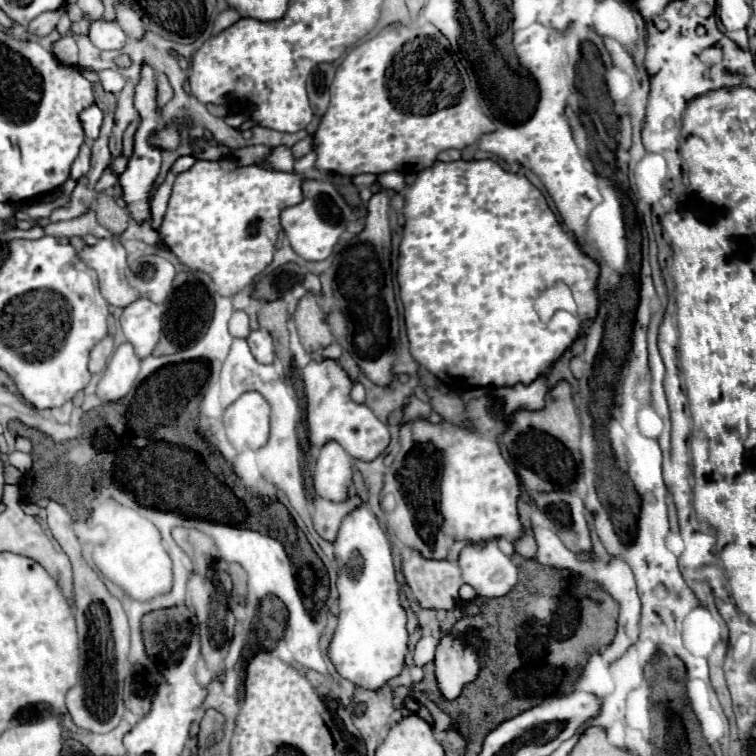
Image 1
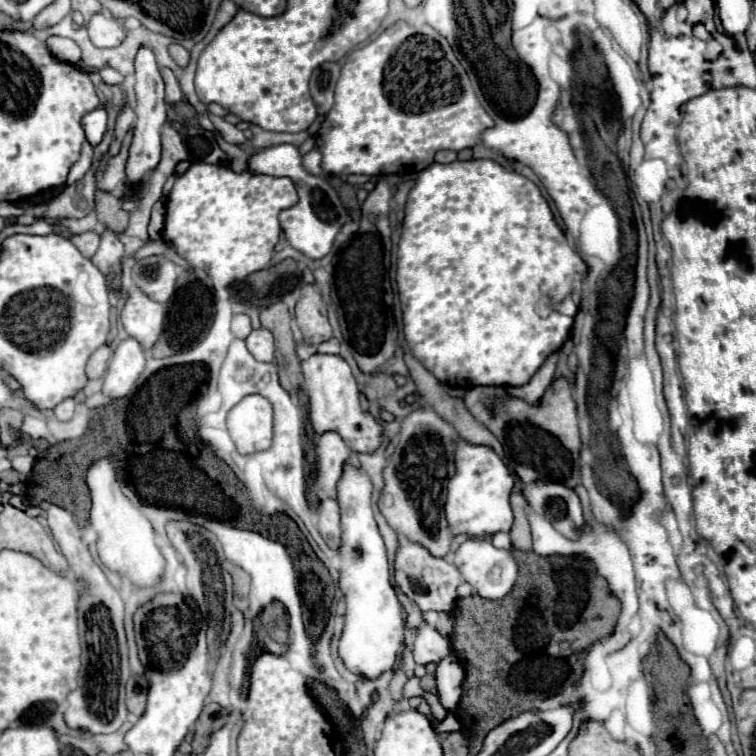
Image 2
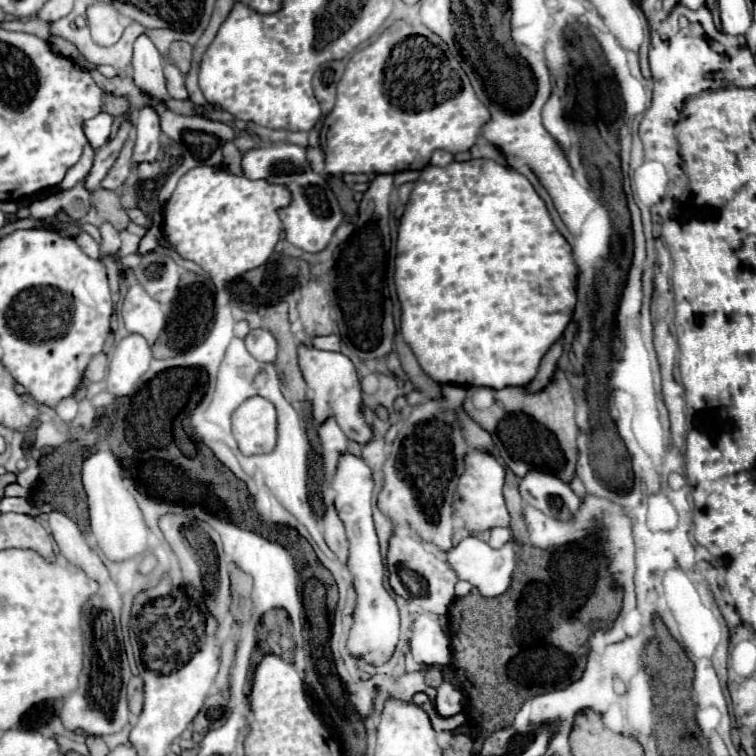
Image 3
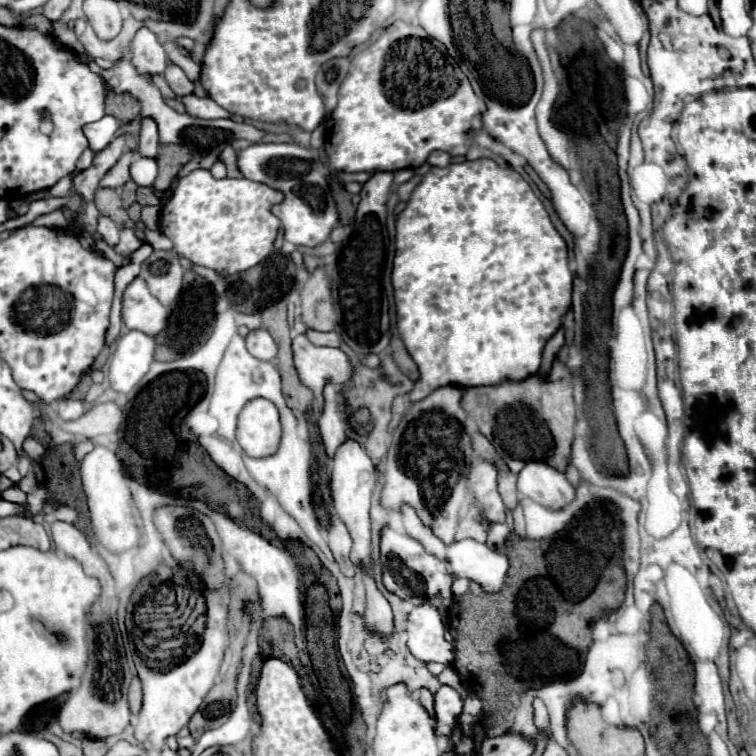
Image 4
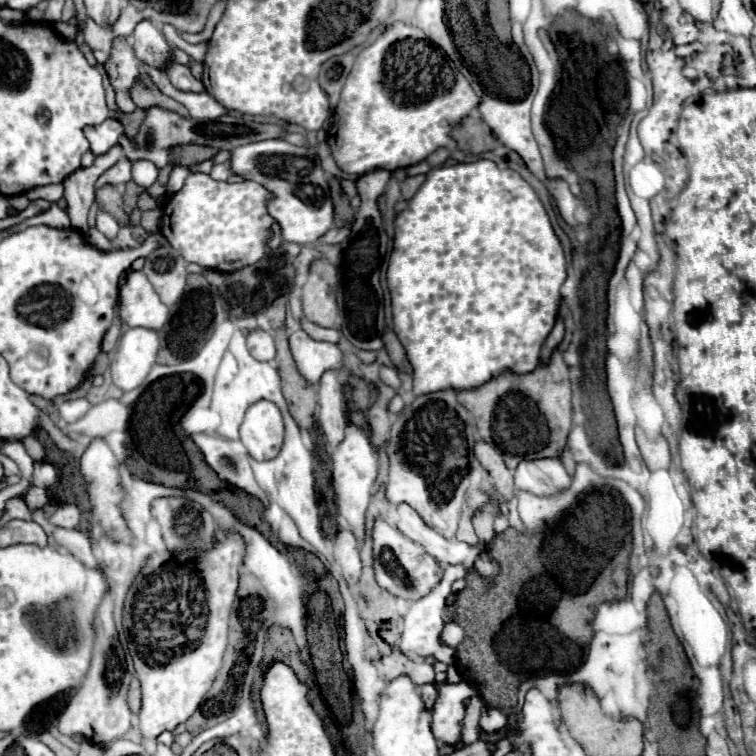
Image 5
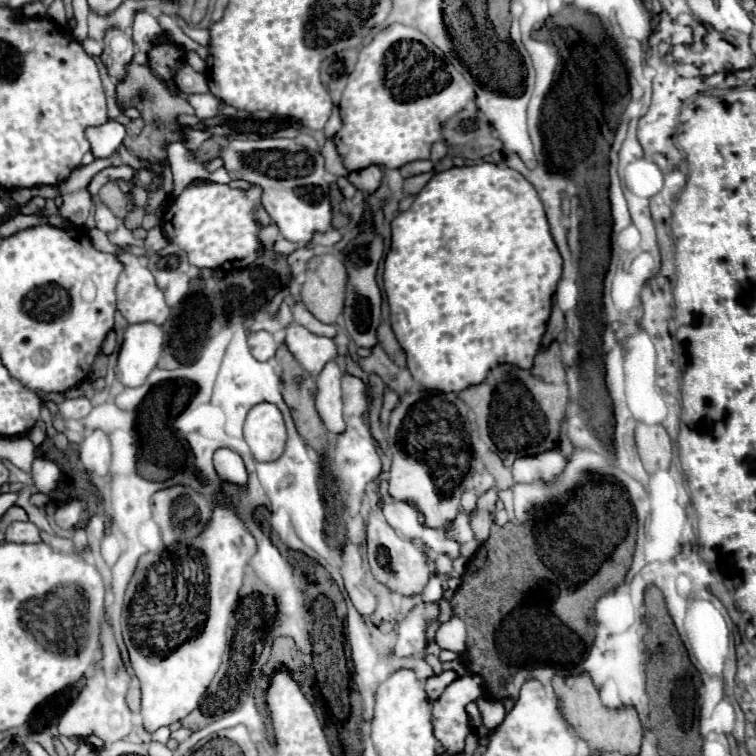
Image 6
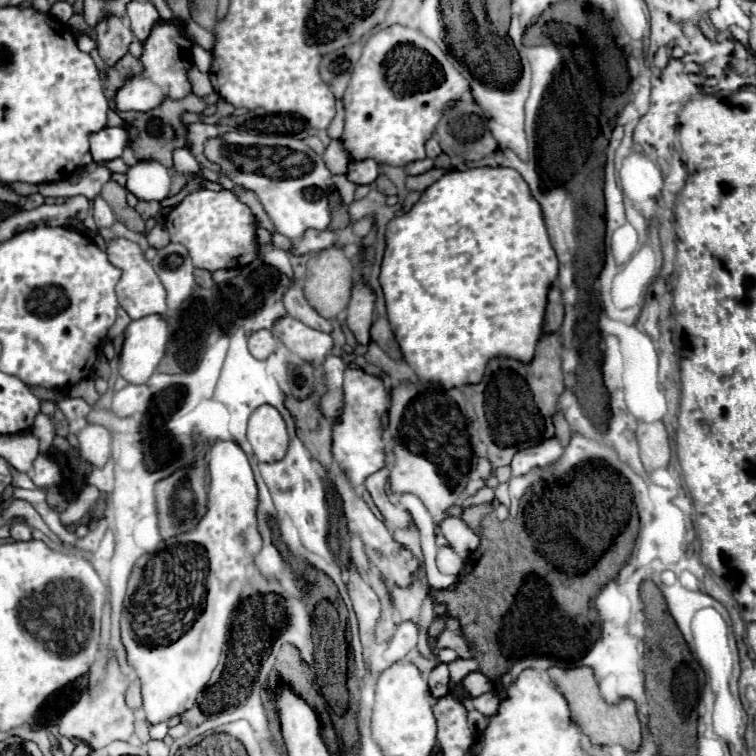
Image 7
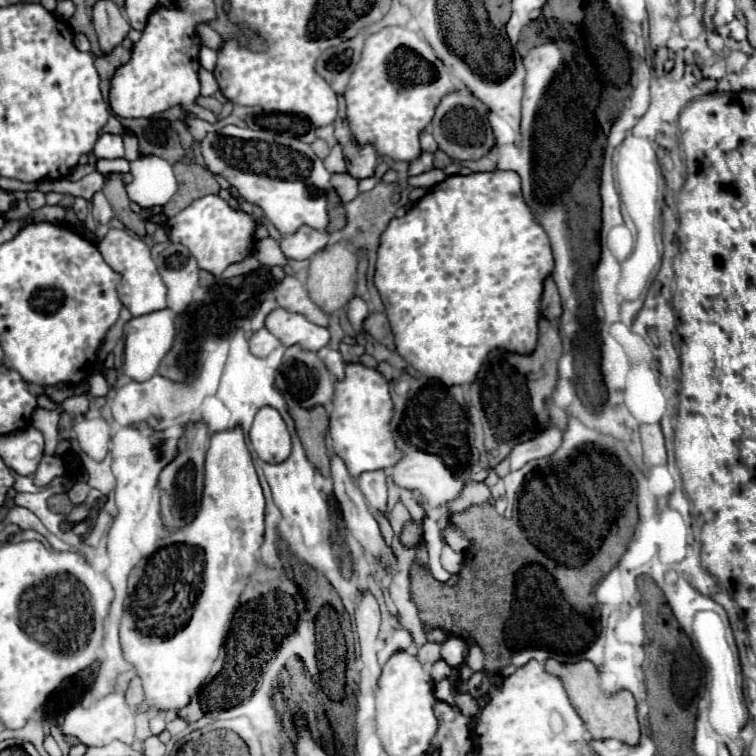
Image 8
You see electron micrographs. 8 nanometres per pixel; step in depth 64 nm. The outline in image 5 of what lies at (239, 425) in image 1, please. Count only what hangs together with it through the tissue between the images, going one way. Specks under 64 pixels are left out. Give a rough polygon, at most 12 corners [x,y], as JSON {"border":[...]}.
{"border":[[252,404],[240,438],[254,460],[276,458],[284,442],[278,406]]}

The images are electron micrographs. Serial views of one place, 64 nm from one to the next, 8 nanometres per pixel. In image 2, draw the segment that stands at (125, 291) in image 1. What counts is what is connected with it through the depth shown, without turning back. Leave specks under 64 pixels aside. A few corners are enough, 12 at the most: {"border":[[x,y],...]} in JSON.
{"border":[[106,228],[92,262],[116,288],[122,266],[118,234]]}

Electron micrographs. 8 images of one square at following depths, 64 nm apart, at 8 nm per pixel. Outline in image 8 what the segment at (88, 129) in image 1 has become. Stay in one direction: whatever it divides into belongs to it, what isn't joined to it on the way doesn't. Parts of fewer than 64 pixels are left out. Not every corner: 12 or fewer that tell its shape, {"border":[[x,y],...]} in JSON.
{"border":[[100,136],[94,144],[96,158],[122,158],[122,138]]}

